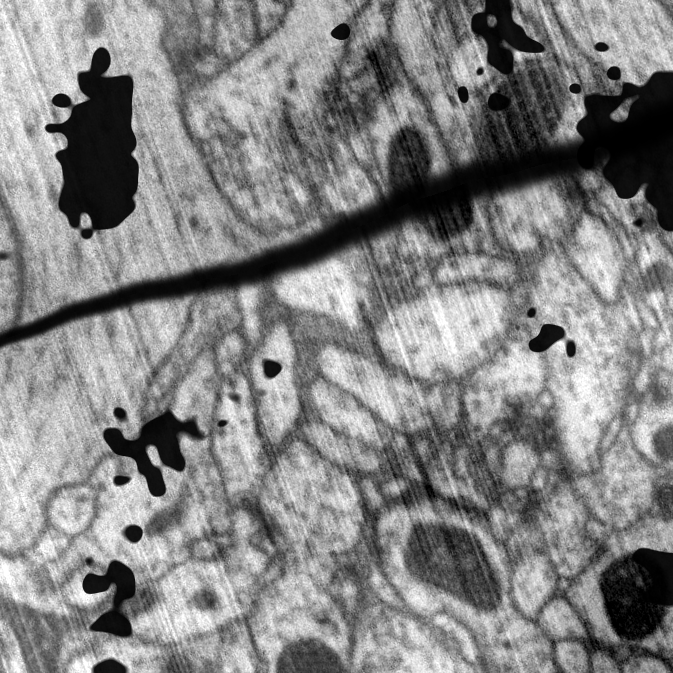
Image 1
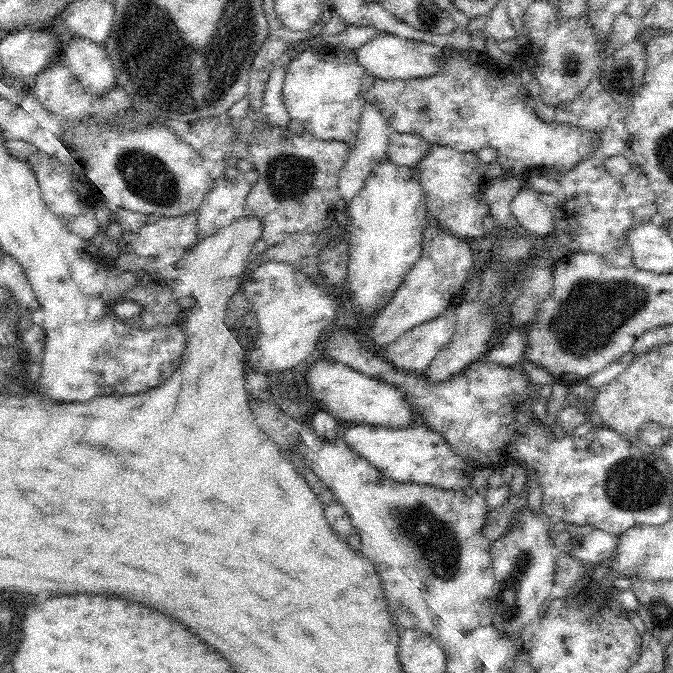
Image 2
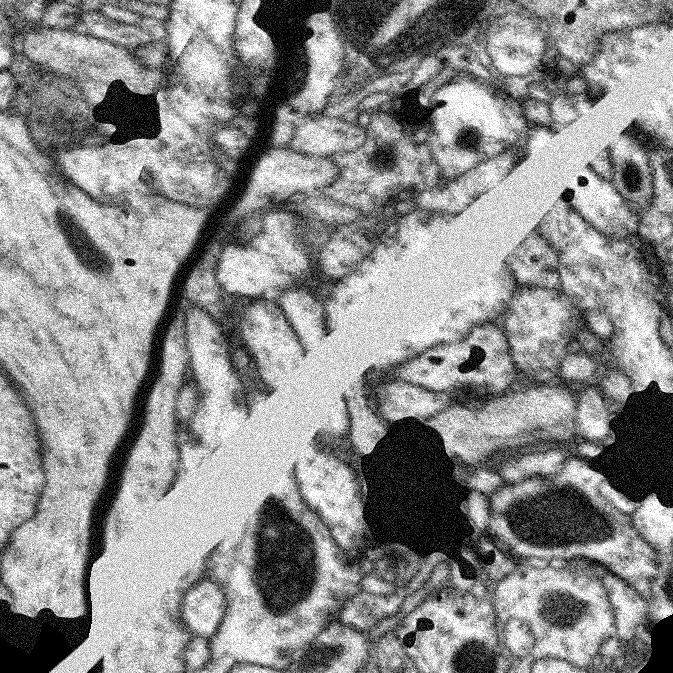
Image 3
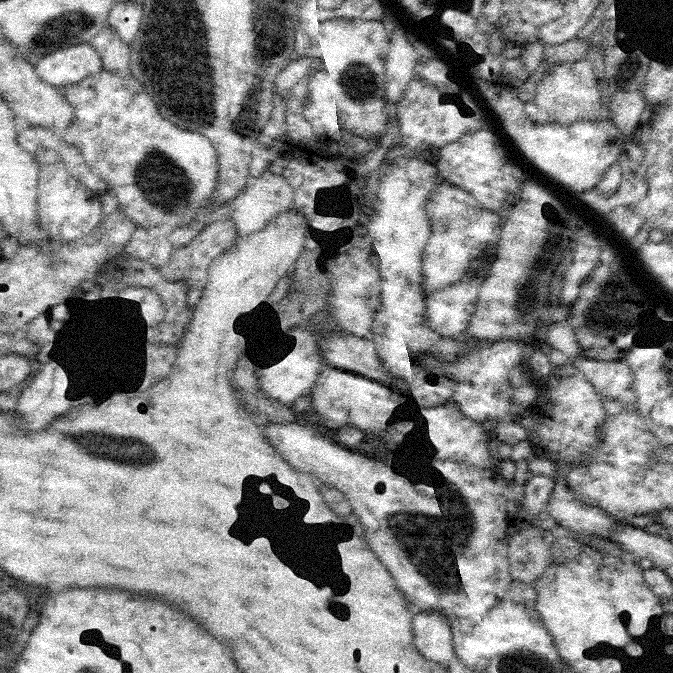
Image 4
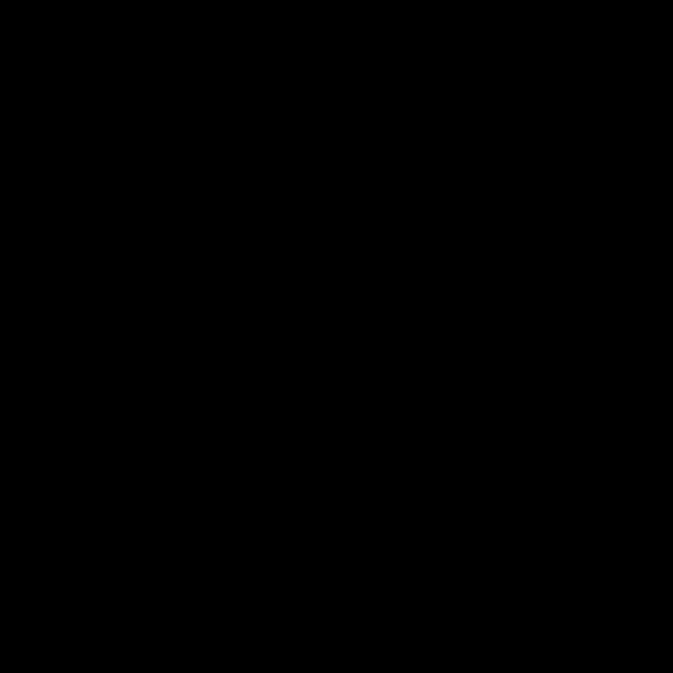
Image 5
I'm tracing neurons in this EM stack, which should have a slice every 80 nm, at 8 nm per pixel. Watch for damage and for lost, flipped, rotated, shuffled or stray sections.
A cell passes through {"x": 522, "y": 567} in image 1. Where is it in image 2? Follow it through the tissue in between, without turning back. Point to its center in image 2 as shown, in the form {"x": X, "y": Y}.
{"x": 655, "y": 249}

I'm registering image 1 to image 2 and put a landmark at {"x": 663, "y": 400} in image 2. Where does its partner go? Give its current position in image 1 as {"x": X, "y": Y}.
{"x": 400, "y": 667}

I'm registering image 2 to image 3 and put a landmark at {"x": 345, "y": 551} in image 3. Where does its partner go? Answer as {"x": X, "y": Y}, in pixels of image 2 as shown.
{"x": 462, "y": 487}

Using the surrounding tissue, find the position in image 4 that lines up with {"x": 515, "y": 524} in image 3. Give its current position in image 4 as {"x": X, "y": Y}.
{"x": 597, "y": 328}

